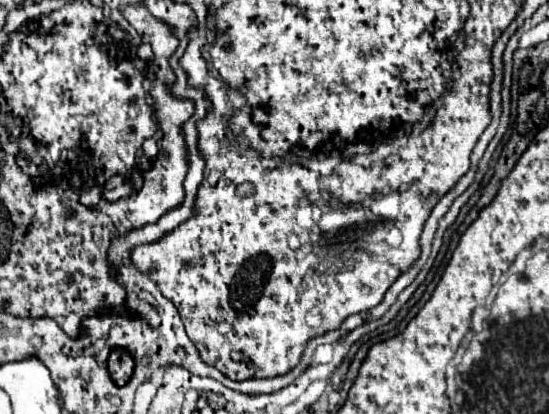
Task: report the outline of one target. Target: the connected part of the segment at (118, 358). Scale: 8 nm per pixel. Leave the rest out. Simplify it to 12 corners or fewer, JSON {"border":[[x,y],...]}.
{"border":[[114,349],[108,359],[112,381],[130,381],[134,359],[126,349]]}

